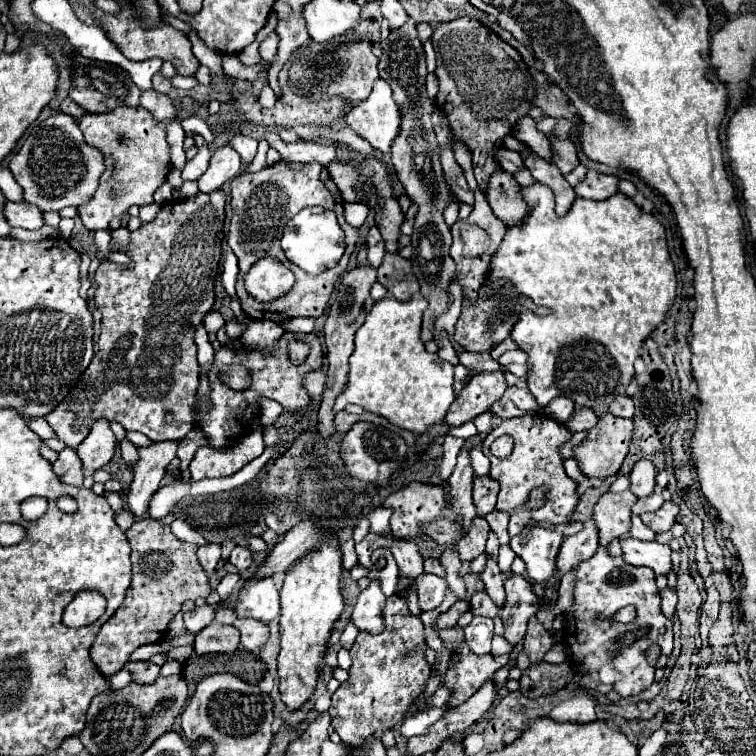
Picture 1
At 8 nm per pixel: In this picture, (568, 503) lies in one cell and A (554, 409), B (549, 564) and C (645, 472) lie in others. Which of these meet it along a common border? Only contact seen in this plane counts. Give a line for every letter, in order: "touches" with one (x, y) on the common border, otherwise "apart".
A: touches (554, 419)
B: touches (519, 532)
C: apart

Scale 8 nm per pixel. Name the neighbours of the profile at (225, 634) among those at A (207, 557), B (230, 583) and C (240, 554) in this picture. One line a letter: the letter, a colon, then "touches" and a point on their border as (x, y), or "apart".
A: apart
B: apart
C: apart

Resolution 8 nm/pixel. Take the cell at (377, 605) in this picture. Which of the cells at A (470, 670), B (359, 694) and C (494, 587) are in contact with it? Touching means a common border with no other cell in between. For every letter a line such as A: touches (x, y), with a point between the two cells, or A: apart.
A: apart
B: touches (383, 621)
C: apart

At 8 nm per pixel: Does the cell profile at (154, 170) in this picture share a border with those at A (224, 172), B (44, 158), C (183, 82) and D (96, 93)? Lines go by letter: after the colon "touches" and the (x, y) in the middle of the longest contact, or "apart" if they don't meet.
A: apart
B: touches (104, 163)
C: apart
D: touches (112, 110)

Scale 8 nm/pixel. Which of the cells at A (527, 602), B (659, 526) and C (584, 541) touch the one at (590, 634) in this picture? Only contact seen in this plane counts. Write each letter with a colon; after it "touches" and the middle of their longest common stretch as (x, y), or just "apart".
A: apart
B: apart
C: touches (587, 558)

